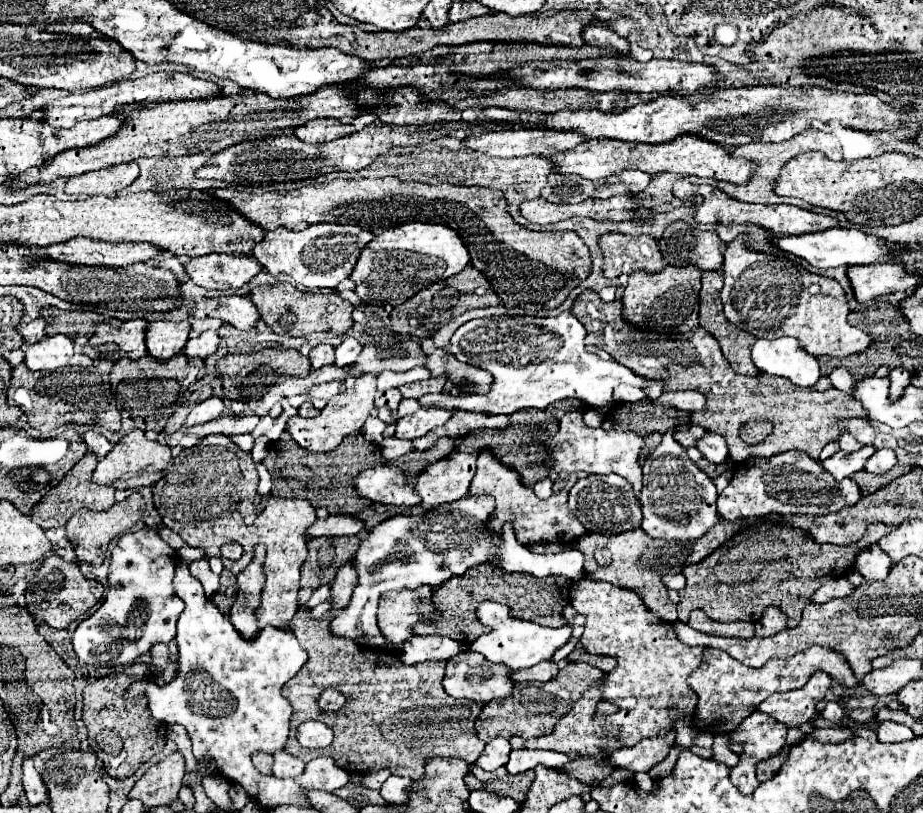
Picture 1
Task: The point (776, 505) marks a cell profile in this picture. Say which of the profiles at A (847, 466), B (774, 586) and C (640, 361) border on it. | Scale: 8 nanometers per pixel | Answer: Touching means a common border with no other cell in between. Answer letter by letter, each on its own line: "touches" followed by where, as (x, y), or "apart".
A: touches (831, 474)
B: touches (770, 515)
C: touches (779, 453)

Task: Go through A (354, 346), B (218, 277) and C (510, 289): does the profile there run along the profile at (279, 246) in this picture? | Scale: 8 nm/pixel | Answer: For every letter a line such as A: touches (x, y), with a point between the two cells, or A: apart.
A: apart
B: touches (258, 261)
C: touches (323, 222)

